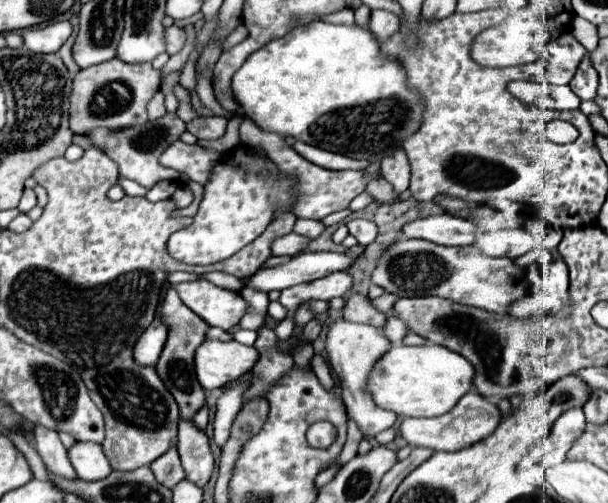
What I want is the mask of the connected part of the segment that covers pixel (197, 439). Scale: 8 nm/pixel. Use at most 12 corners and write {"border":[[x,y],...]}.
{"border":[[179,423],[177,451],[187,479],[205,487],[215,459],[209,437]]}

